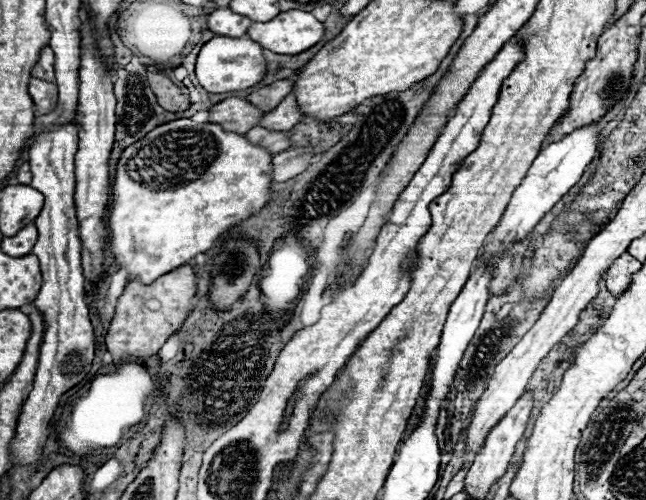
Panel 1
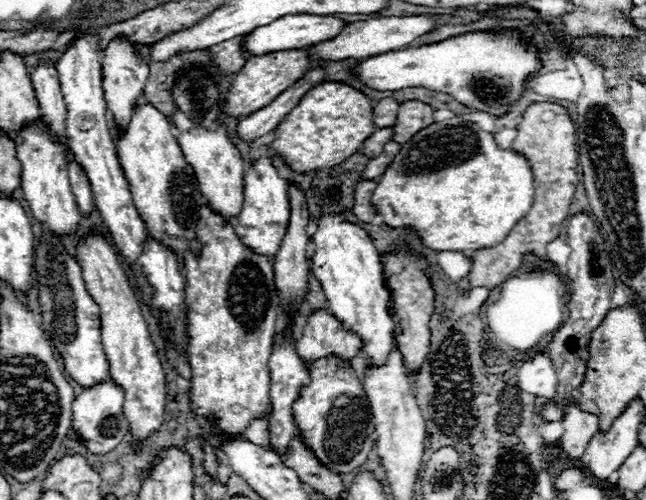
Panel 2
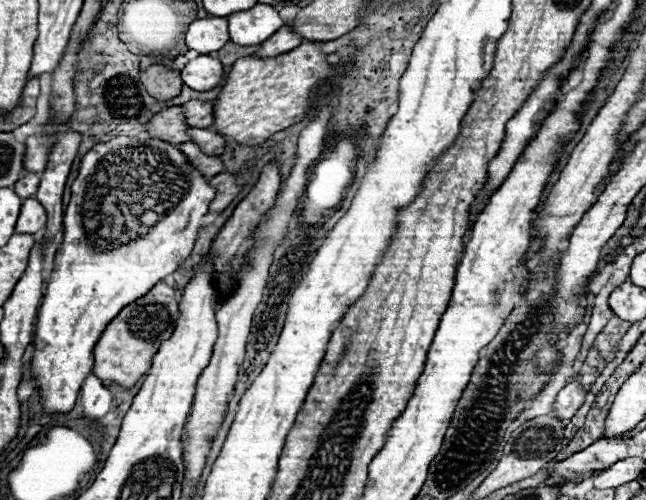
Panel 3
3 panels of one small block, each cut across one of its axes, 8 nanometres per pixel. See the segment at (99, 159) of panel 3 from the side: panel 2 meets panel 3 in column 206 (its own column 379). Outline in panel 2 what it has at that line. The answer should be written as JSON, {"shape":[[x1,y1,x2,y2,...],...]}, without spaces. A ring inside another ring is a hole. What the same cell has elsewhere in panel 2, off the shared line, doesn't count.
{"shape":[[454,116,450,120,430,124,416,132,412,140,402,144,396,160,378,180,372,200,376,200,378,214,384,216,384,224,416,230,424,246,438,252,468,252,498,244,504,236,508,236,514,224,528,214,534,202,534,176,526,156,510,148,500,148,492,132,484,132,478,124,466,122,462,116]]}

